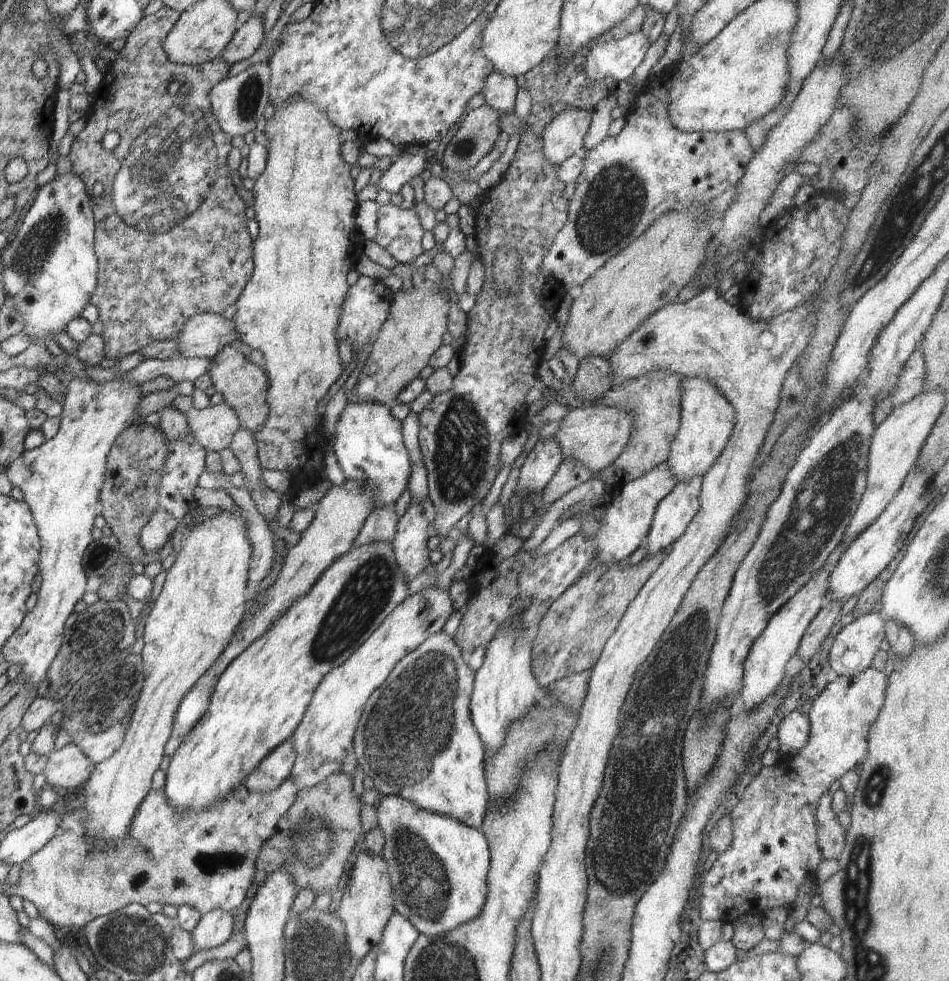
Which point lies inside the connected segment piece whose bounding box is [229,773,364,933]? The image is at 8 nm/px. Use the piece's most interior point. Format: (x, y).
(316, 836)

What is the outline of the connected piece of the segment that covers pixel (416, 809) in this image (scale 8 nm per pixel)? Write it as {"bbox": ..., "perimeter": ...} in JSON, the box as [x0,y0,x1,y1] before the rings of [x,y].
{"bbox":[376,795,491,938],"perimeter":[[[384,795],[376,807],[378,824],[385,836],[381,855],[388,865],[395,910],[406,917],[421,935],[433,938],[478,918],[488,894],[487,874],[491,861],[489,846],[482,831],[446,815],[422,810],[416,803],[399,796]]]}

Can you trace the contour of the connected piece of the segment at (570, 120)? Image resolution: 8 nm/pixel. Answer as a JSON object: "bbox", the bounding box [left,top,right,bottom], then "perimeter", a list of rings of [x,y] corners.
{"bbox":[541,104,591,166],"perimeter":[[[570,104],[559,112],[541,135],[543,153],[548,162],[560,166],[567,158],[579,154],[590,123],[591,111]]]}

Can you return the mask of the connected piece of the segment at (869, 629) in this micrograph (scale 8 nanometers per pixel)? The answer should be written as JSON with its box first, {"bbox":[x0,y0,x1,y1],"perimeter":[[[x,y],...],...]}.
{"bbox":[829,612,885,677],"perimeter":[[[881,612],[865,613],[844,626],[829,650],[834,675],[849,677],[866,670],[884,638],[885,620]]]}

